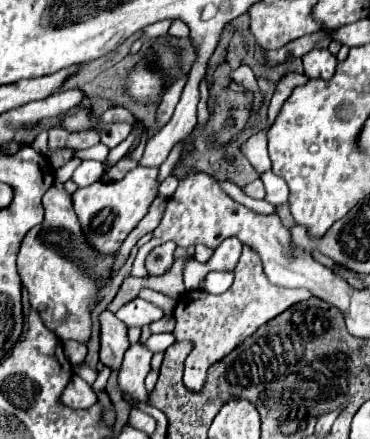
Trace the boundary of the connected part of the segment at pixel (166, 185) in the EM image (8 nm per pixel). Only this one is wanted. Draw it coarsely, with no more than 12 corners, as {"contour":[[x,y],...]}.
{"contour":[[168,176],[158,188],[159,196],[170,198],[178,187],[178,179]]}

